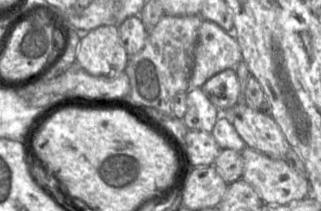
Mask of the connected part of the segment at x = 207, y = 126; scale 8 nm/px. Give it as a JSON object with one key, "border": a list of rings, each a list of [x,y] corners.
{"border":[[[191,88],[187,92],[187,110],[182,120],[189,130],[211,133],[220,115],[221,111],[201,88]]]}

